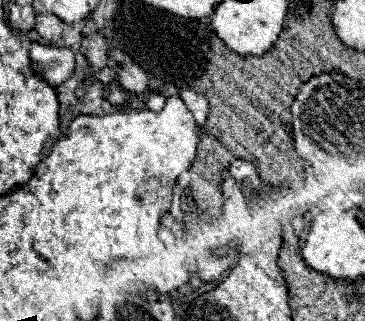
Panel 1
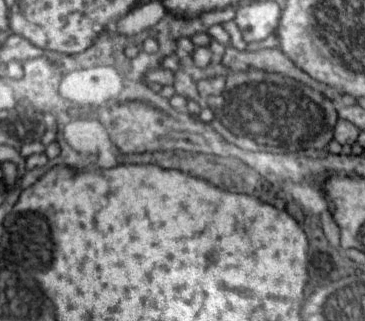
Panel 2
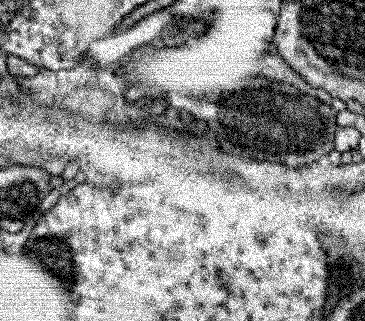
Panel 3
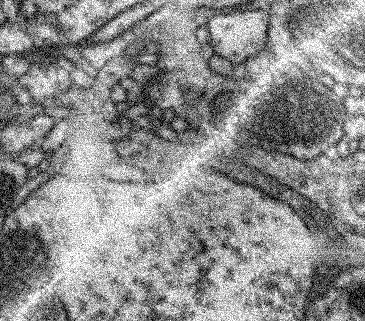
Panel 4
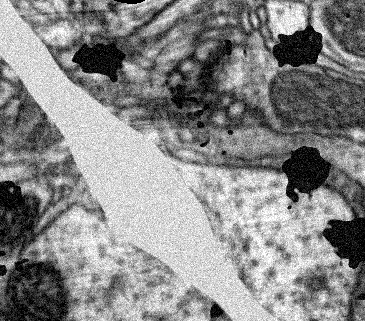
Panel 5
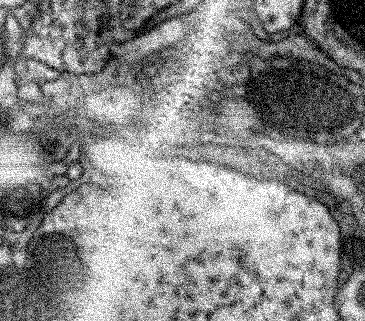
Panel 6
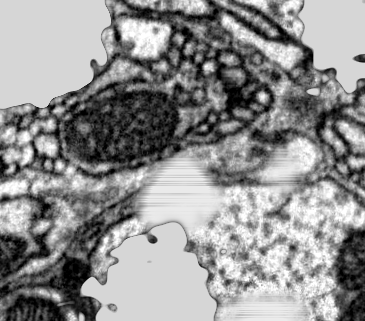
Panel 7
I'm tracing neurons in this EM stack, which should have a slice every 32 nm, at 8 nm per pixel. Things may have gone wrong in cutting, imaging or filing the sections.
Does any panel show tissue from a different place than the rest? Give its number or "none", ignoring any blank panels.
1

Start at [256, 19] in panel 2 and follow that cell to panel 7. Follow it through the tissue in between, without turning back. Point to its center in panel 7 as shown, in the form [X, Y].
[143, 39]

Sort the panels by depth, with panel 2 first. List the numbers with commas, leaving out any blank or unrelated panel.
2, 6, 3, 7, 4, 5

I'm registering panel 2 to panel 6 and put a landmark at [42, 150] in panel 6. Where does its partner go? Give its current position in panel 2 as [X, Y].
[22, 128]

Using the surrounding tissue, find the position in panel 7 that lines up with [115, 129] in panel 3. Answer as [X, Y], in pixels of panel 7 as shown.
[277, 129]

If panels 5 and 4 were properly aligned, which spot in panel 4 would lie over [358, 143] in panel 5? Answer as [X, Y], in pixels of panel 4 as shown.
[301, 161]

